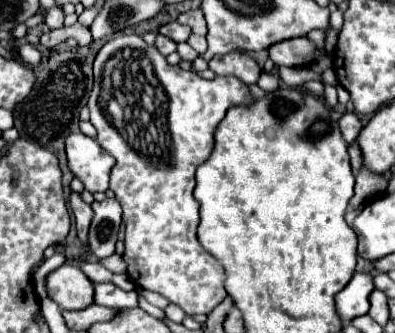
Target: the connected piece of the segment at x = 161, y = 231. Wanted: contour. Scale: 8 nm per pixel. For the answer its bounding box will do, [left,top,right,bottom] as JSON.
[88,34,252,316]

